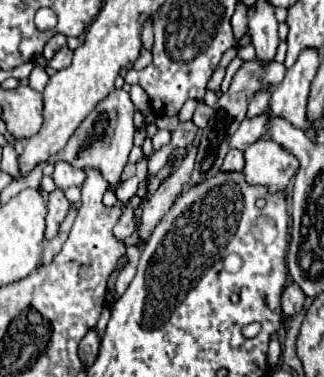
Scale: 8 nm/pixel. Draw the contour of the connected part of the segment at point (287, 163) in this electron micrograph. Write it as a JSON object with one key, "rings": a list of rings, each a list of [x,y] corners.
{"rings":[[[257,140],[255,144],[251,144],[245,150],[245,168],[243,168],[243,176],[247,180],[247,184],[259,184],[265,186],[271,194],[275,192],[285,192],[289,186],[289,180],[293,178],[293,174],[299,170],[299,160],[295,156],[291,156],[289,152],[285,152],[279,144],[271,142],[271,140]]]}

